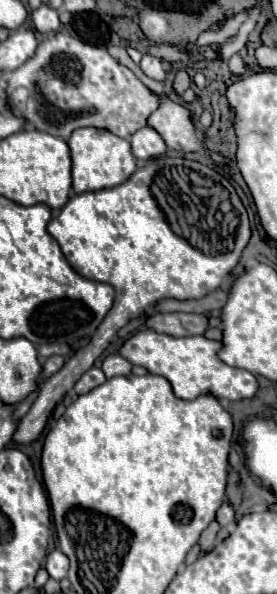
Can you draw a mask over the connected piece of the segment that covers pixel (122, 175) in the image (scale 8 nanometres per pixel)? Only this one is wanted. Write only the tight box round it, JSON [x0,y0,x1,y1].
[66,127,136,193]

